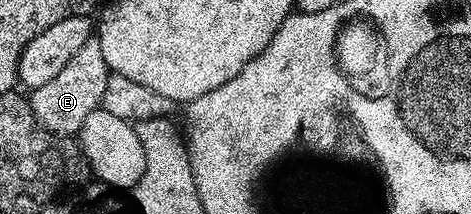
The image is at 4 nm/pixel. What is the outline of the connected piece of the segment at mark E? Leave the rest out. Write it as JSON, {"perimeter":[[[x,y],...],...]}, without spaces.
{"perimeter":[[[96,37],[89,39],[53,80],[47,81],[47,85],[32,88],[28,100],[34,117],[42,127],[56,135],[76,136],[91,112],[101,107],[110,74],[107,61],[103,61],[103,49],[99,49],[99,41]]]}

